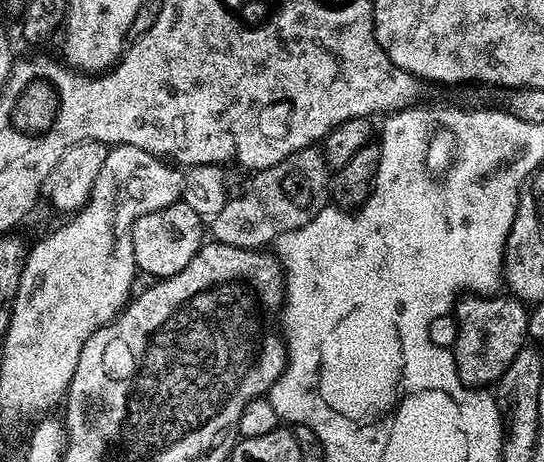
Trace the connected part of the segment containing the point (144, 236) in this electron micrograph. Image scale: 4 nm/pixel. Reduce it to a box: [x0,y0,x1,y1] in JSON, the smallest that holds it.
[131,200,207,279]

